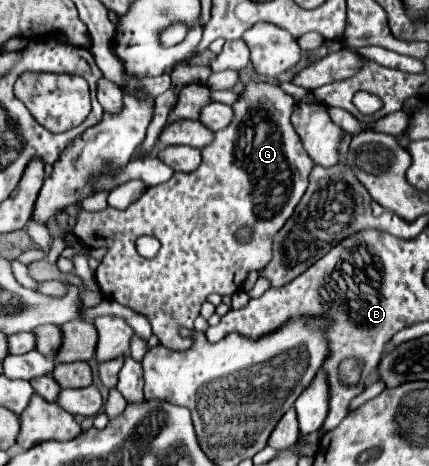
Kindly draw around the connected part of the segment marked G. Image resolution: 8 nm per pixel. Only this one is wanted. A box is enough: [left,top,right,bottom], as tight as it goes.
[71,80,313,350]

